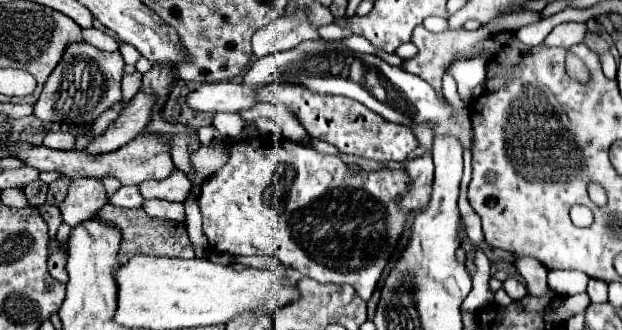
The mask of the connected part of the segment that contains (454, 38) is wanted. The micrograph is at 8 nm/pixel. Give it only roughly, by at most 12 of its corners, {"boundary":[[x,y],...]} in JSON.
{"boundary":[[500,19],[460,31],[412,31],[418,53],[400,69],[422,77],[442,95],[442,73],[454,55],[470,53]]}

